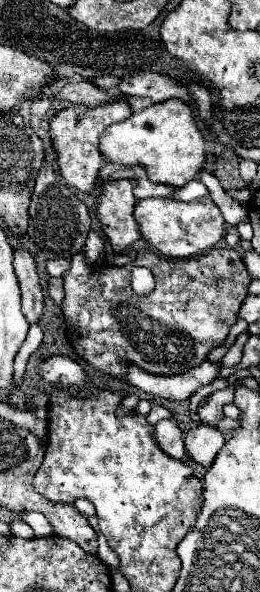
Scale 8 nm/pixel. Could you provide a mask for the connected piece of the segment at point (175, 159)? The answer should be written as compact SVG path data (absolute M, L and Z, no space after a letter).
M179 100L151 104L141 112L133 112L127 120L109 126L99 138L99 150L107 162L143 166L151 182L171 186L185 186L205 164L205 136L197 126L193 108Z

